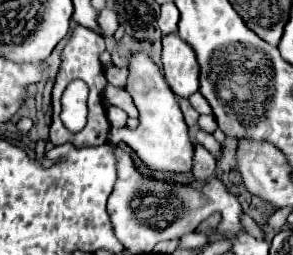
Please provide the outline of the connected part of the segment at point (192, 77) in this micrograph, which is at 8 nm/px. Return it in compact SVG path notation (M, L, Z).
M177 33L163 37L163 75L177 97L189 97L199 89L199 65L195 53Z

